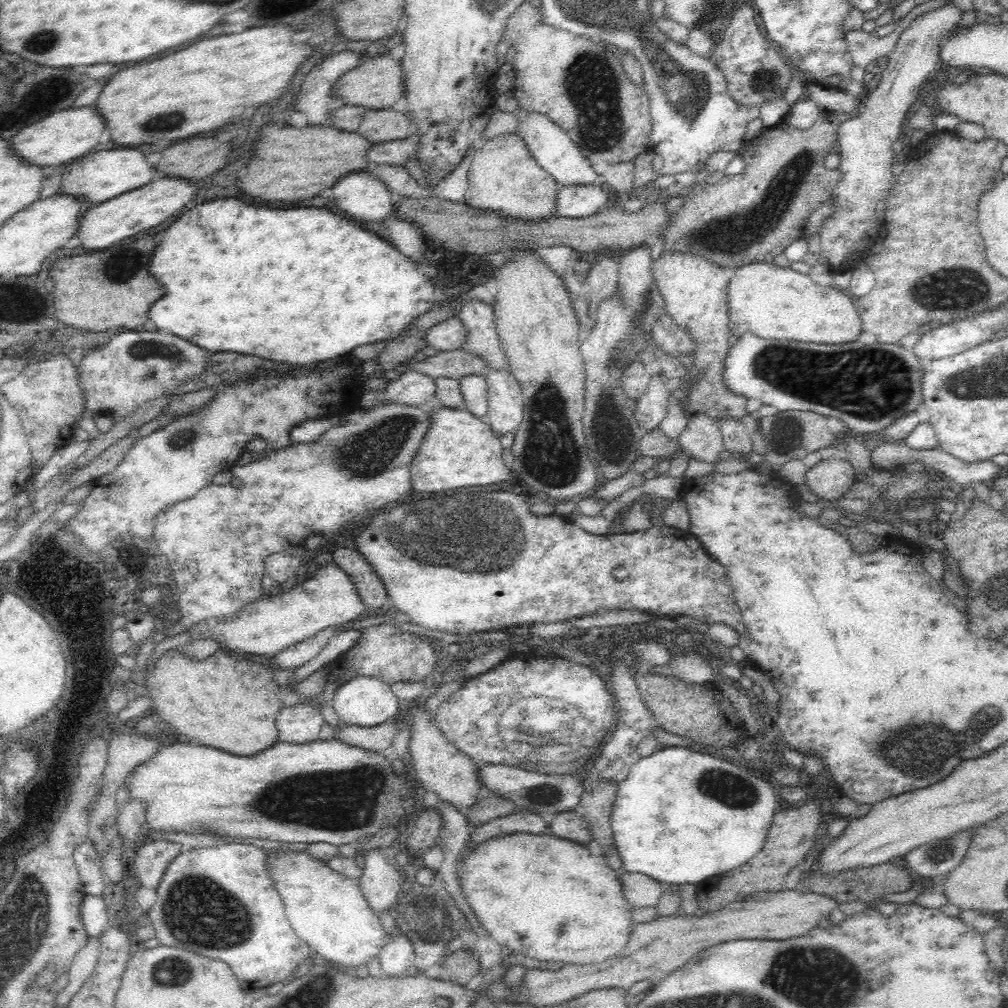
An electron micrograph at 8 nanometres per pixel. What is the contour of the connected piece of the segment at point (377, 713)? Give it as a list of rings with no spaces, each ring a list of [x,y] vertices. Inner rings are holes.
[[[358,676],[336,690],[330,705],[342,723],[376,726],[399,718],[398,701],[390,685],[374,677]]]

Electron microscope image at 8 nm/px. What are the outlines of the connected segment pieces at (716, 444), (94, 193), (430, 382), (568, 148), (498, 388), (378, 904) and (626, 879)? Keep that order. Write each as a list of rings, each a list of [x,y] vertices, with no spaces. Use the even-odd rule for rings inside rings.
[[[696,414],[688,419],[678,438],[680,448],[691,458],[715,464],[724,450],[719,423],[706,414]]]
[[[120,148],[120,150],[100,150],[94,154],[85,154],[84,158],[78,158],[67,164],[63,170],[59,193],[60,195],[72,195],[83,207],[100,205],[120,194],[130,192],[148,184],[150,178],[154,178],[155,166],[148,163],[144,152],[136,148]]]
[[[407,370],[391,380],[379,393],[362,390],[359,394],[359,406],[361,409],[372,409],[380,402],[420,406],[435,394],[435,390],[434,378],[415,370]]]
[[[518,106],[510,116],[516,117],[518,135],[528,146],[528,151],[530,151],[534,161],[540,166],[540,169],[552,176],[559,186],[594,184],[598,174],[594,171],[592,164],[580,153],[580,149],[570,141],[566,132],[562,131],[545,114],[528,112]]]
[[[509,369],[489,370],[485,377],[488,383],[486,419],[492,432],[501,437],[517,429],[523,421],[522,387]]]
[[[377,848],[367,852],[358,886],[368,905],[378,915],[383,910],[391,910],[398,892],[404,887],[400,873],[390,865],[383,850]]]
[[[618,871],[622,891],[632,907],[655,907],[662,897],[665,885],[639,872]]]

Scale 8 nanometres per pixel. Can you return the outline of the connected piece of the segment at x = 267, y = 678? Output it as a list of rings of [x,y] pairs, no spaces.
[[[224,648],[206,660],[193,660],[177,650],[171,650],[154,662],[154,670],[146,676],[145,687],[154,712],[157,711],[170,726],[174,726],[178,734],[195,744],[211,746],[237,756],[254,756],[279,742],[275,720],[283,707],[280,701],[282,686],[272,677],[270,668],[270,662],[255,664],[253,661],[239,660],[236,656],[230,656]]]

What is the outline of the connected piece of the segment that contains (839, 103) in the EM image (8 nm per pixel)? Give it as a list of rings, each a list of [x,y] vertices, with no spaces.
[[[811,83],[806,90],[812,102],[816,103],[822,110],[833,111],[836,114],[850,114],[856,110],[858,100],[847,93],[846,90],[826,87]]]

